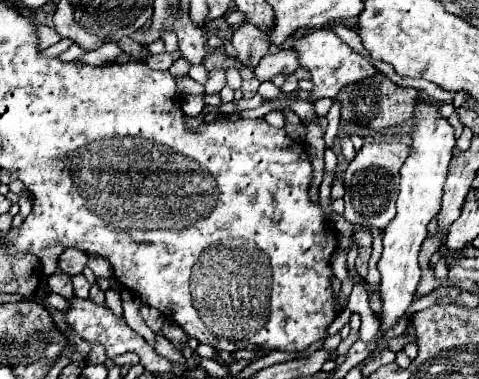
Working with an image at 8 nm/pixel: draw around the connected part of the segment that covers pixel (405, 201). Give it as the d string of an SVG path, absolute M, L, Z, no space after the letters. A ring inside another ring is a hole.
M418 103L416 107L416 131L412 133L412 153L400 169L400 193L396 201L396 217L384 229L384 251L378 261L380 271L380 299L382 313L378 317L380 331L386 333L398 325L414 303L416 285L420 281L420 249L426 241L426 225L440 213L446 171L456 145L454 129L446 119L438 117L438 109L432 105Z

